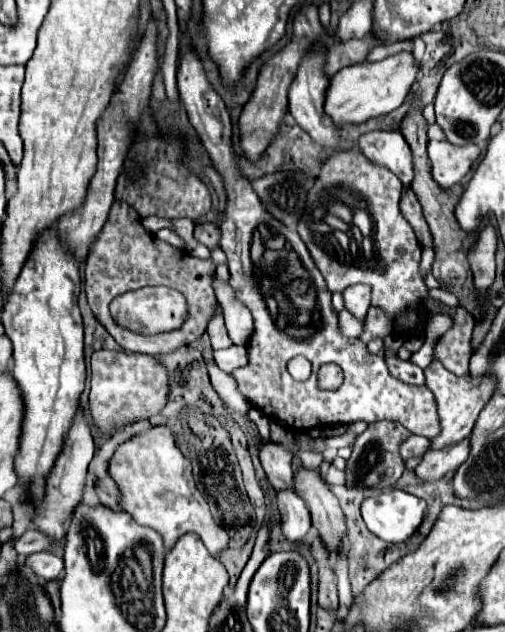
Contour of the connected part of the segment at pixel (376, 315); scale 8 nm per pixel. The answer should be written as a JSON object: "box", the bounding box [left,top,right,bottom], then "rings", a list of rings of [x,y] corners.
{"box":[360,307,394,343],"rings":[[[370,307],[364,321],[366,321],[366,329],[364,329],[362,337],[360,337],[360,339],[364,339],[364,343],[368,343],[374,337],[384,339],[384,337],[388,337],[392,333],[394,319],[388,313],[384,313],[380,307]]]}

